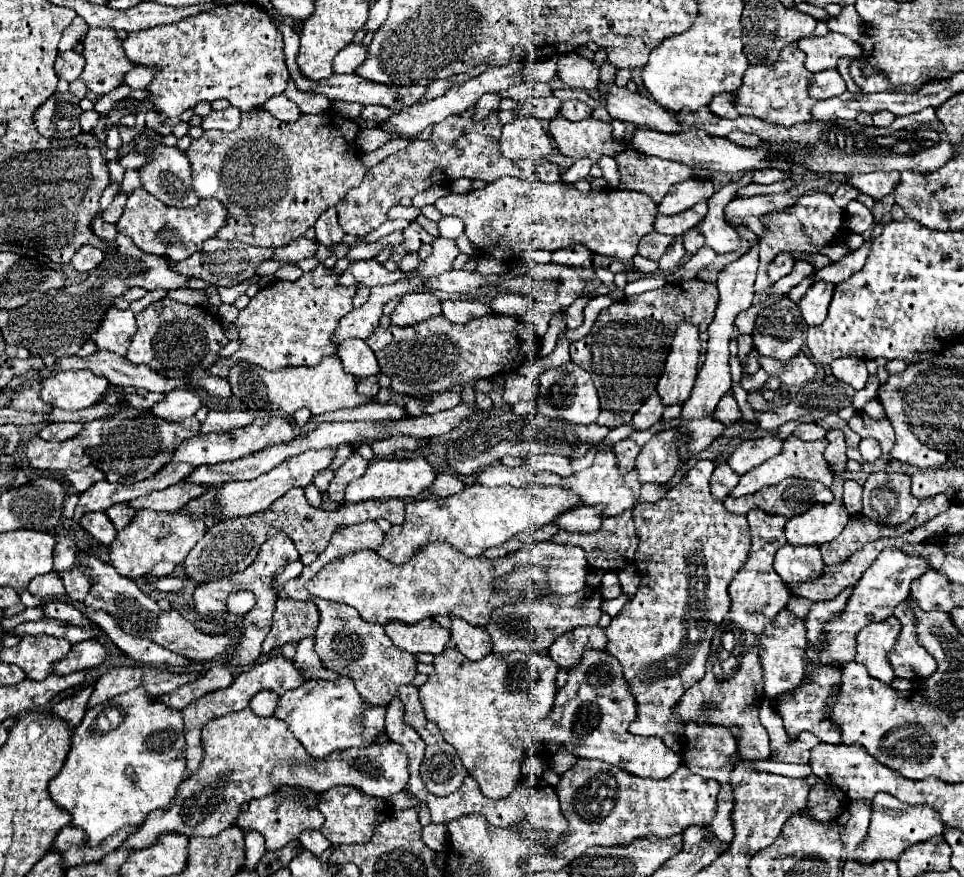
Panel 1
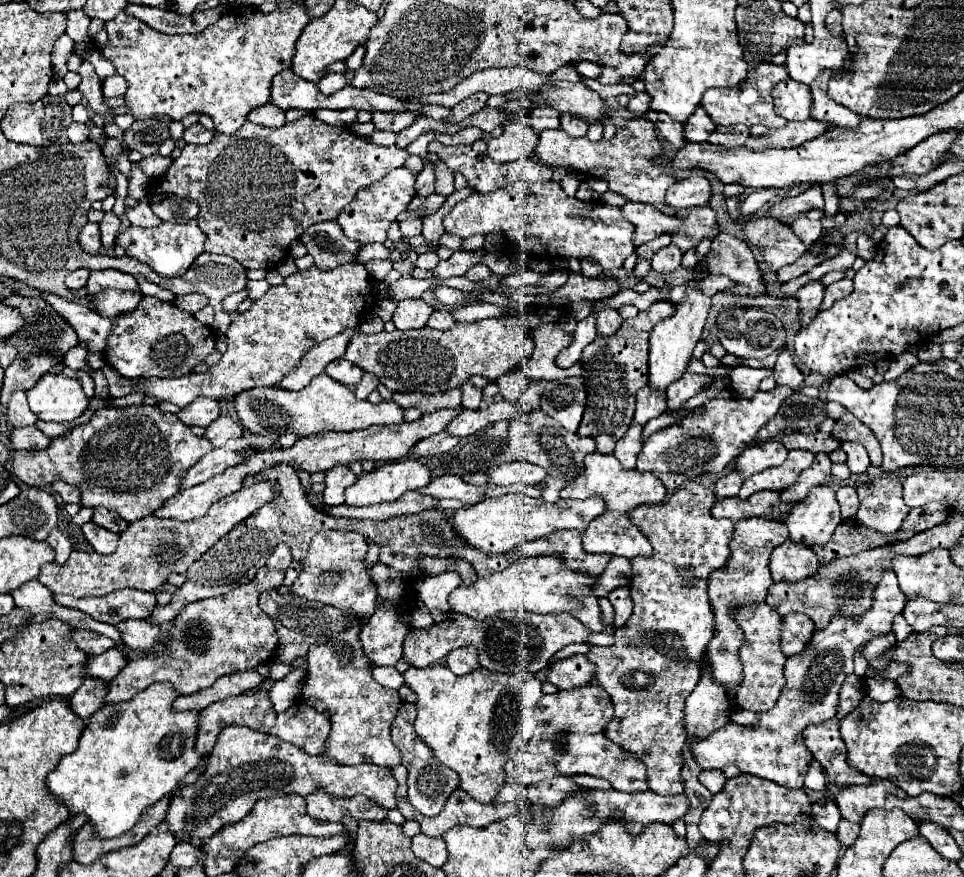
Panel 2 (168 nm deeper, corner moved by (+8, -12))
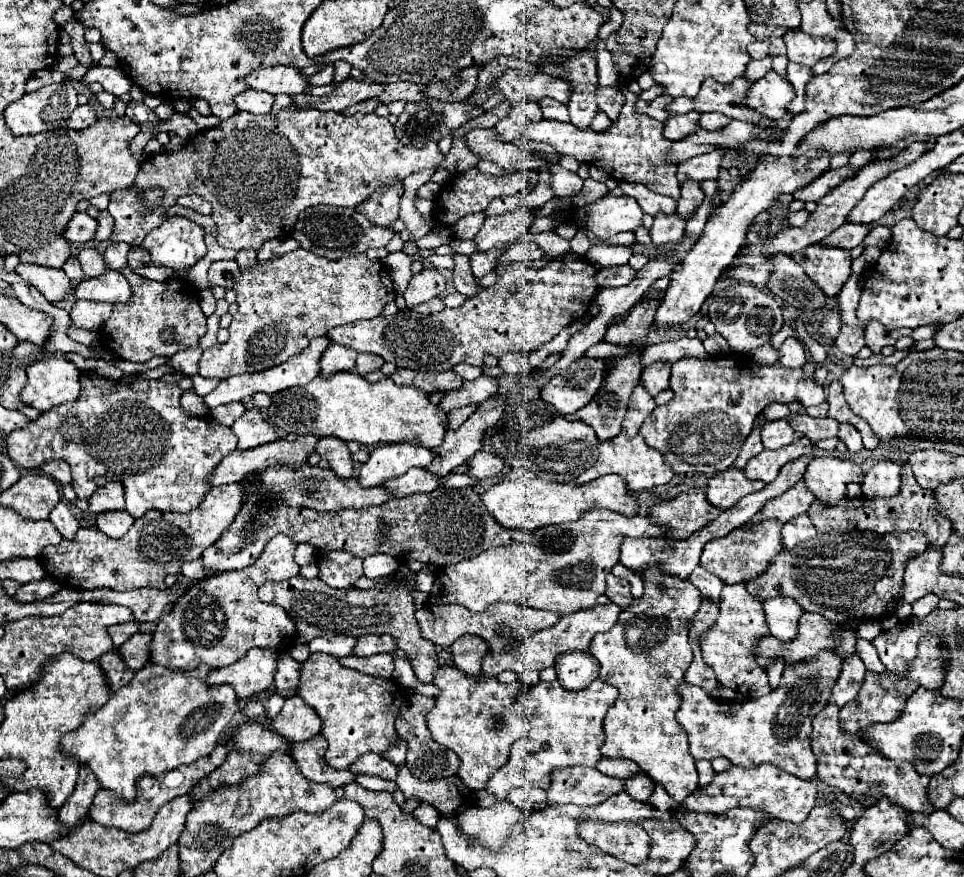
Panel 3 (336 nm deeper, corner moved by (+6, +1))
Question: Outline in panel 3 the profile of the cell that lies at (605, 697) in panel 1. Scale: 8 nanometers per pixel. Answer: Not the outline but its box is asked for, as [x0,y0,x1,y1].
[486,679,618,799]

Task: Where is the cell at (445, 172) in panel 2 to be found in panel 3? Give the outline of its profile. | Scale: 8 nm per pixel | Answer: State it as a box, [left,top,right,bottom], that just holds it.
[108,105,446,251]

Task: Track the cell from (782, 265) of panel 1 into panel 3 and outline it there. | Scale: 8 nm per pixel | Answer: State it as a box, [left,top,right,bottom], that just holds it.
[820,223,868,249]

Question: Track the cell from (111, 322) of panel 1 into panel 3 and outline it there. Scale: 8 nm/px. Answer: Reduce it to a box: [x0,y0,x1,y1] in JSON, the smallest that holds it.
[16,263,72,303]

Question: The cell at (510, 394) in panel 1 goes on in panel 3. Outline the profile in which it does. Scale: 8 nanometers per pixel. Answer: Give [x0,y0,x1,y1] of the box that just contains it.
[500,353,530,377]

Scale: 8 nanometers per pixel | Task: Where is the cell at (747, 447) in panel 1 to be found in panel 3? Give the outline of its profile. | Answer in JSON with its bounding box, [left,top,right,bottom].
[762,419,796,449]

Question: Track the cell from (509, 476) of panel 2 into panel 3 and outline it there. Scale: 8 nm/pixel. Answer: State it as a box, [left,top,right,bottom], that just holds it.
[466,451,506,479]

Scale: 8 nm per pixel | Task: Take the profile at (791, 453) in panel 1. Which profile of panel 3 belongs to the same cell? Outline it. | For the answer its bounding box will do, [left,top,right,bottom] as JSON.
[744,437,814,483]

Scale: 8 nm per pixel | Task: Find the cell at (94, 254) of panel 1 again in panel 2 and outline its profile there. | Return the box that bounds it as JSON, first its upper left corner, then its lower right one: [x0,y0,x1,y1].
[66,270,90,290]

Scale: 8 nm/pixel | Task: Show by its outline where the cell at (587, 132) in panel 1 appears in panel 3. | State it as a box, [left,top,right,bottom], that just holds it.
[524,87,680,201]

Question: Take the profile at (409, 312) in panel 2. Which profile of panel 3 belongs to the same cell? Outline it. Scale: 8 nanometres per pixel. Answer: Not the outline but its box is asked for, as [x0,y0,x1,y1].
[404,269,444,309]

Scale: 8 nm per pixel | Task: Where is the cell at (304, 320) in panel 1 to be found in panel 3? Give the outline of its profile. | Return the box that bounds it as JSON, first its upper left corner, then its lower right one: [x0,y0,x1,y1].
[198,249,396,379]

